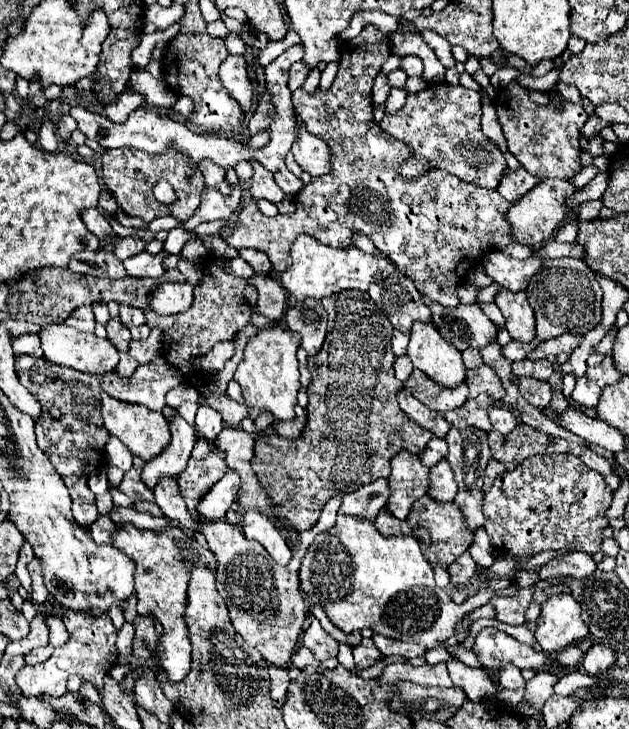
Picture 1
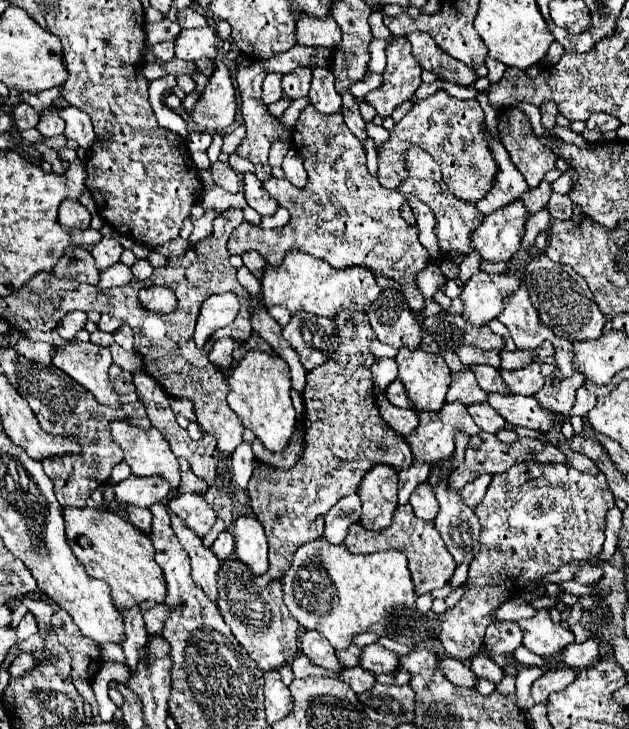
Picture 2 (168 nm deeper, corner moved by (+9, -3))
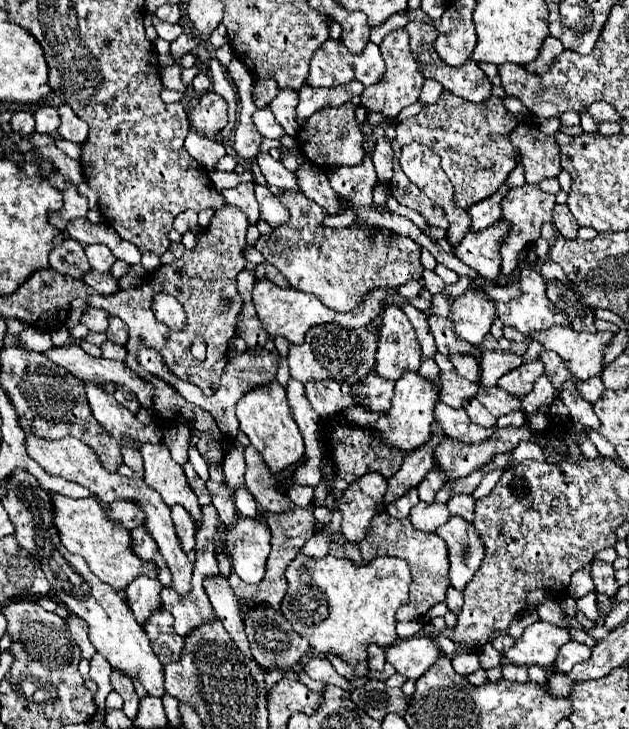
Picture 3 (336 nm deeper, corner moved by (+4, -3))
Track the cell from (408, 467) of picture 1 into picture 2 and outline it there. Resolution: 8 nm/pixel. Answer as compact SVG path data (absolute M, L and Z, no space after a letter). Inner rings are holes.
M374 465L370 473L366 473L362 489L358 489L358 495L362 497L362 525L372 531L382 531L390 525L392 515L398 507L398 473L390 465Z

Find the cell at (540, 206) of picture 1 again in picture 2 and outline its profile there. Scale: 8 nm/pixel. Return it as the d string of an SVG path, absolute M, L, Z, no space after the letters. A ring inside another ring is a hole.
M520 199L486 215L474 231L474 249L486 261L508 261L522 247L526 219L528 213Z

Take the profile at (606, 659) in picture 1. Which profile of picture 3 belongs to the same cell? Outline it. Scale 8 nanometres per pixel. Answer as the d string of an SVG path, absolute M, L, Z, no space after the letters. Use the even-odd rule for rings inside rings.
M569 641L567 645L563 645L557 653L557 659L555 659L555 671L559 673L569 673L573 669L575 663L581 663L581 661L587 661L591 657L591 649L583 643L577 643L577 641Z

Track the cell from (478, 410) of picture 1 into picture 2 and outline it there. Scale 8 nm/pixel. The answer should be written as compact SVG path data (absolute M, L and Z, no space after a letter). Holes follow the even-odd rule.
M460 401L444 403L440 411L418 413L418 417L418 429L406 437L414 459L418 461L438 463L450 457L450 453L454 451L454 437L458 431L470 437L478 433L476 423L466 415L466 405Z

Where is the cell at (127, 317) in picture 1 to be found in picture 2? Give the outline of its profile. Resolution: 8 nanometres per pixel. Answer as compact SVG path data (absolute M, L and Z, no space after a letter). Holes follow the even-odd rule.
M106 313L102 315L102 319L100 319L100 323L98 323L100 331L108 331L108 333L116 333L122 325L124 325L122 321L118 321L118 319L114 319L114 317L106 315Z

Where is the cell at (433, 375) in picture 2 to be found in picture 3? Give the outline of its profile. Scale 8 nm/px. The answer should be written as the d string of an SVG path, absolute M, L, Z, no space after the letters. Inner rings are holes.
M405 373L405 377L395 383L391 409L385 413L385 417L379 417L375 423L367 423L365 427L369 427L369 431L379 437L379 443L383 443L383 447L399 451L403 457L407 457L413 449L421 447L431 437L433 407L437 401L439 389L433 383L425 381L417 373Z

